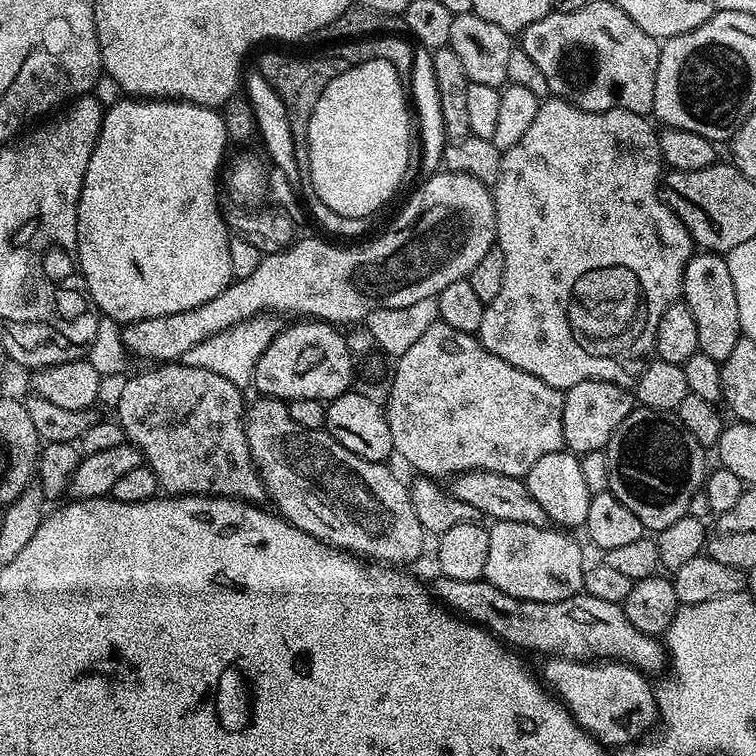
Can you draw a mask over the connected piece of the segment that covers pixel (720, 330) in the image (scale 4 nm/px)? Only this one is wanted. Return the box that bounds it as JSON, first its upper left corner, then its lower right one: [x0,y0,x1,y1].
[682,251,742,360]

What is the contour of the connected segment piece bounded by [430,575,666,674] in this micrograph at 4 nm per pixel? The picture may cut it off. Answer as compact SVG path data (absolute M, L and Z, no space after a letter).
M441 575L440 580L430 584L430 591L447 611L463 618L471 620L473 624L483 625L492 635L504 641L513 649L529 648L532 652L545 652L548 658L563 658L566 660L579 660L581 662L619 662L629 664L631 668L637 668L642 673L665 671L666 648L657 637L646 634L626 618L623 607L614 601L596 598L587 594L562 598L558 602L530 602L522 598L514 598L498 586L494 586L486 579L459 580Z

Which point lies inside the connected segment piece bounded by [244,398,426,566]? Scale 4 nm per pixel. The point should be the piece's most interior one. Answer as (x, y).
(349, 502)

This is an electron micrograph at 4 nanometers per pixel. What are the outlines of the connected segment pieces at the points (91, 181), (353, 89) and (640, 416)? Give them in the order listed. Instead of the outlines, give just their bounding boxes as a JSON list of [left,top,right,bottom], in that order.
[[76,98,234,326],[308,62,414,218],[607,406,706,534]]

